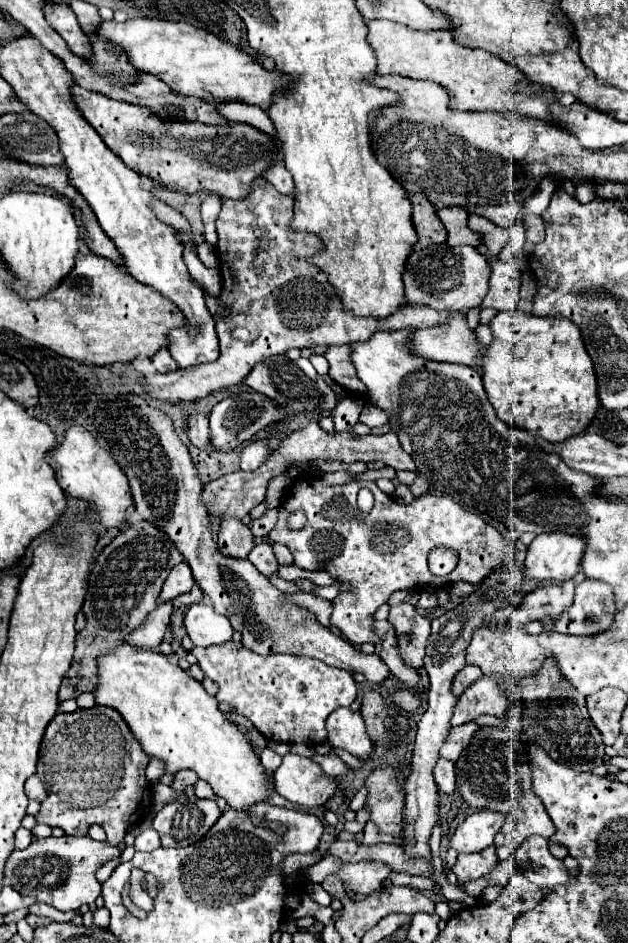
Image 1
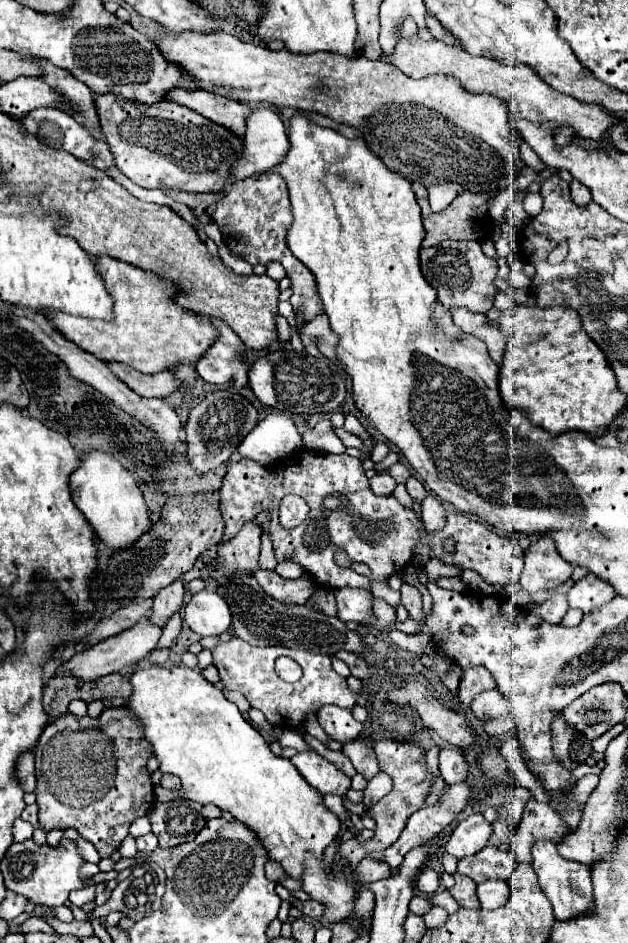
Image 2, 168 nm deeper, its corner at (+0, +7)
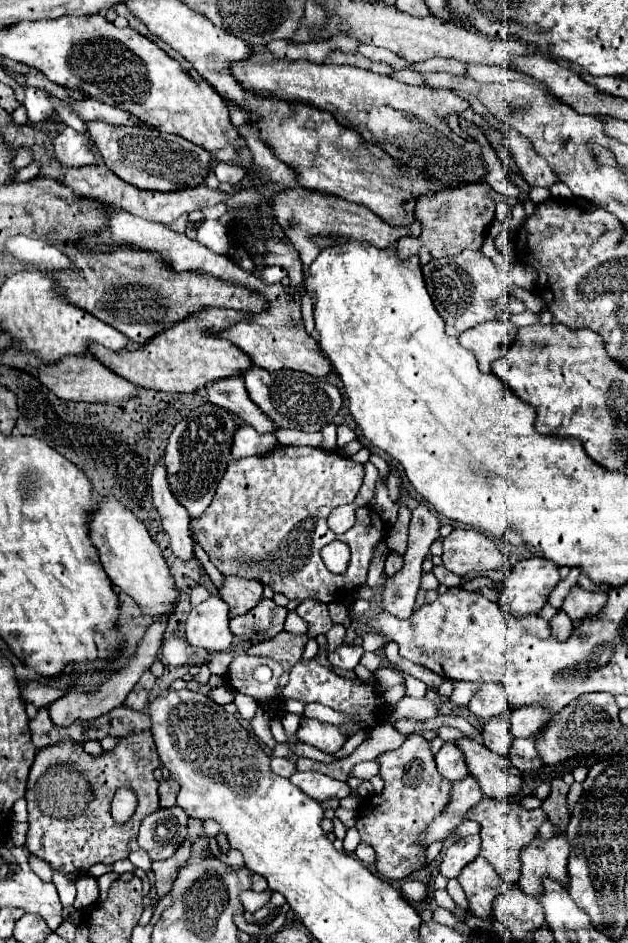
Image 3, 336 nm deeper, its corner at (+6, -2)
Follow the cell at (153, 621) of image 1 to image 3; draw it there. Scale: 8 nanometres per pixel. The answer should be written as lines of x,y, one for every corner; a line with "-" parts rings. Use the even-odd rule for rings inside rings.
31,681
27,683
23,689
21,689
21,699
25,703
33,703
37,709
41,707
47,707
51,705
55,699
59,699
61,695
65,695
61,689
55,689
55,687
47,687
39,681

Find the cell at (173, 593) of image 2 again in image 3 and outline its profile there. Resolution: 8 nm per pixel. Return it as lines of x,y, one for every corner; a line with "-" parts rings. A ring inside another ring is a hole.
157,619
155,623
149,625
145,637
139,641
139,647
137,647
137,655
129,659
127,667
117,671
117,673
109,673
105,683
101,683
99,691
91,693
91,695
85,695
85,693
77,693
77,691
69,691
65,693
63,697
59,697
59,701
53,701
49,705
49,713
51,713
51,721
55,721
55,725
59,727
69,727
75,719
81,719
81,721
87,721
87,719
93,719
93,717
101,717
103,713
115,709
115,705
123,705
123,701
127,699
129,691
133,689
133,685
139,681
139,677
151,667
151,663
157,659
157,651
161,647
161,639
163,639
163,631
167,627
167,621
165,619

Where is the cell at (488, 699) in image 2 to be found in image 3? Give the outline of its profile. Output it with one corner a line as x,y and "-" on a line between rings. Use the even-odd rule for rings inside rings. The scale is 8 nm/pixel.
493,717
485,723
483,727
483,745
501,755
501,757
509,757
511,755
511,747
513,747
513,733
511,733
511,725
509,725
509,717

